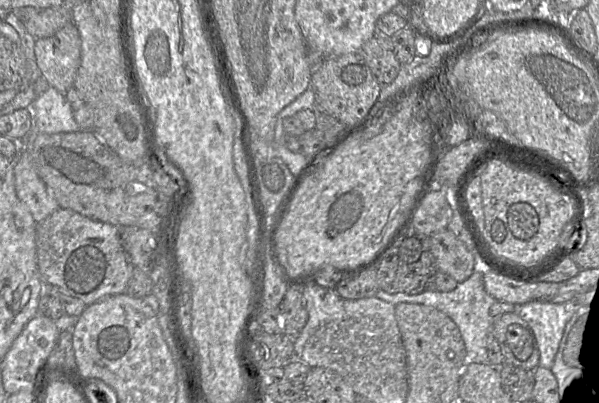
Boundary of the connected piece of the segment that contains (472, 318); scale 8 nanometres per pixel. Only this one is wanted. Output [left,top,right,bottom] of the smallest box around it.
[376,271,497,367]

